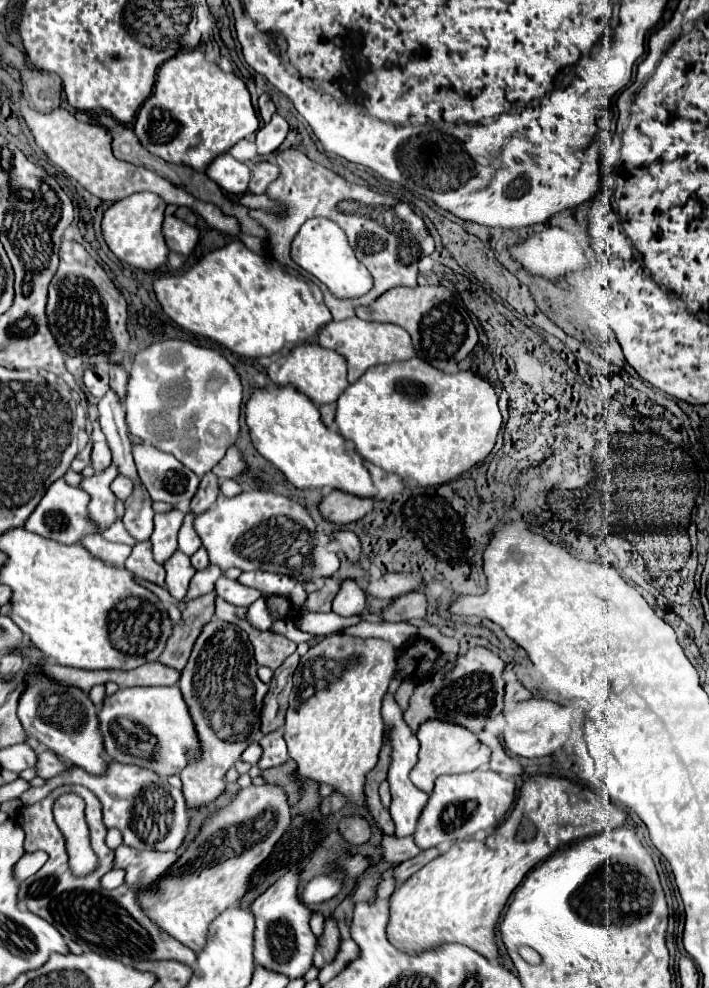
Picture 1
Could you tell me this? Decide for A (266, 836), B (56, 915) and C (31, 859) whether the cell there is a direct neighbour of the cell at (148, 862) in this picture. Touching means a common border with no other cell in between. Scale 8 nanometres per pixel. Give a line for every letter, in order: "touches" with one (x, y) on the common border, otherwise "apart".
A: touches (157, 879)
B: touches (114, 859)
C: apart

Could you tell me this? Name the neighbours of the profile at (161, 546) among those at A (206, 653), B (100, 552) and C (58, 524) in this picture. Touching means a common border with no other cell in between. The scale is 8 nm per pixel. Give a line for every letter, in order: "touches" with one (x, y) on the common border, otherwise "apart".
A: apart
B: apart
C: apart

